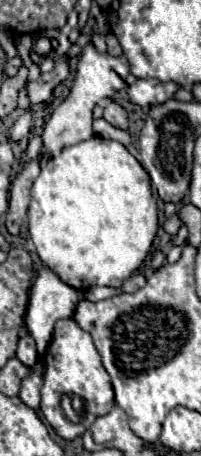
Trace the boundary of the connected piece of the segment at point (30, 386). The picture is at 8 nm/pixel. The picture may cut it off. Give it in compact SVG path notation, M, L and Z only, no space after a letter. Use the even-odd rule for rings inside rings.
M36 363L34 371L22 381L22 389L20 389L20 399L24 405L28 407L36 407L40 405L40 385L42 385L42 363Z

